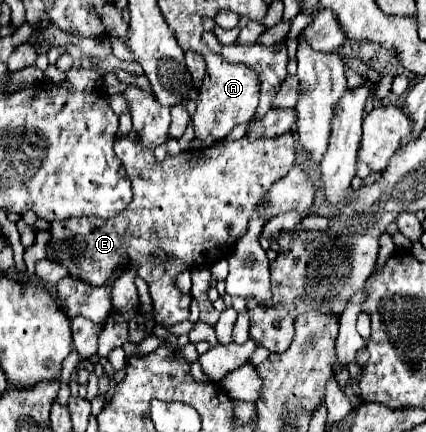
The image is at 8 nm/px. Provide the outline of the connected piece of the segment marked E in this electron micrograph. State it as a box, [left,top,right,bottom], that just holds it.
[51,131,295,325]

